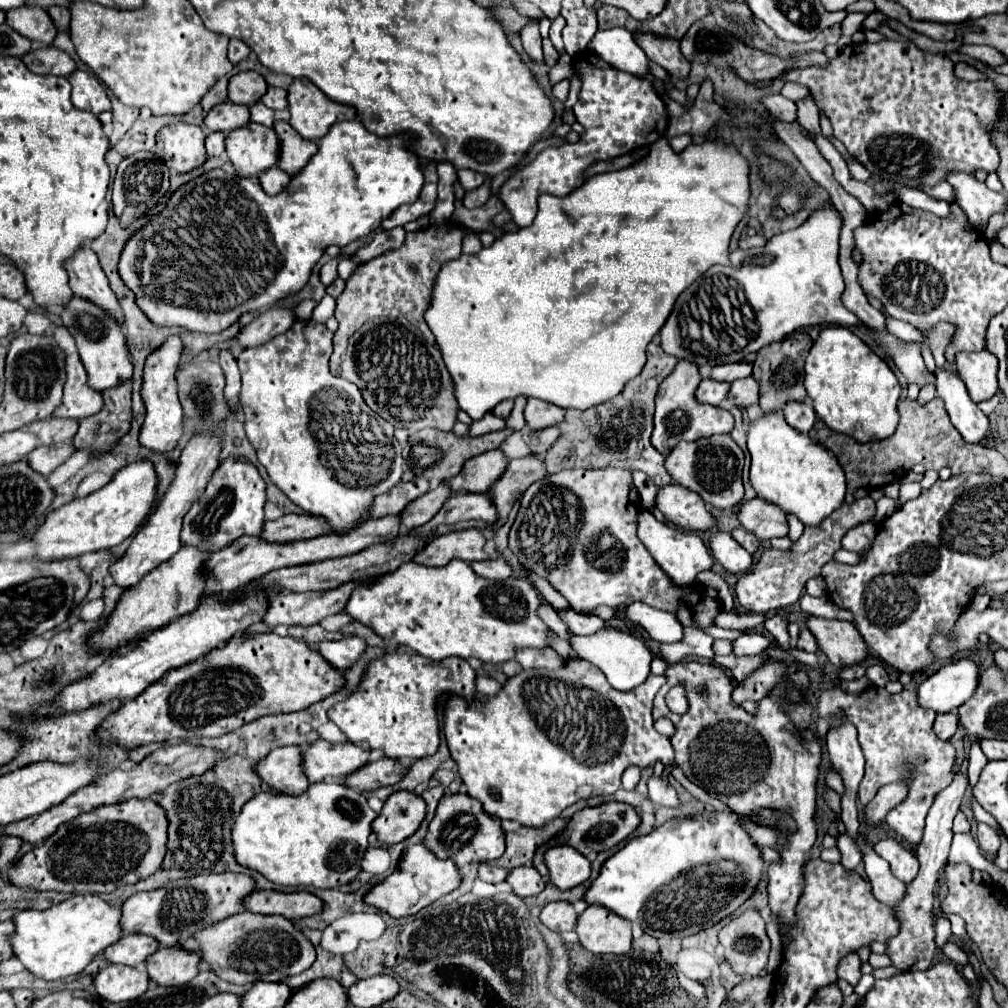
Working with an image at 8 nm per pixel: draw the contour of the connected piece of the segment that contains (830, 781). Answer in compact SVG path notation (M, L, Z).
M828 771L826 775L826 784L830 788L835 788L835 791L840 795L843 796L845 792L845 788L842 782L842 778L838 773L835 771Z

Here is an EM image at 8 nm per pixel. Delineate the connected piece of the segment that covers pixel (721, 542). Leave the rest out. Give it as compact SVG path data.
M717 531L709 537L709 551L713 559L723 565L723 569L735 575L747 573L753 565L751 555L725 531Z

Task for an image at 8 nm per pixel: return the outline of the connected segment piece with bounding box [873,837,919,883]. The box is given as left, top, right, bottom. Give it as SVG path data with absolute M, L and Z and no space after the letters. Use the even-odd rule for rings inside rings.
M887 837L887 839L877 841L873 845L873 849L879 857L883 857L891 865L891 873L897 879L901 879L903 883L909 883L915 879L915 875L919 871L919 861L907 845L903 845L901 841L897 841L893 837Z

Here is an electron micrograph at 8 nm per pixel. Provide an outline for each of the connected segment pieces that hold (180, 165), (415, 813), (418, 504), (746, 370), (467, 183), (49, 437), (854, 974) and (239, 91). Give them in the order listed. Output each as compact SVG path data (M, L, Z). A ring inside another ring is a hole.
M171 123L163 127L157 137L157 155L169 169L187 173L201 167L207 159L205 153L205 131L189 123Z
M397 791L385 799L383 809L371 823L371 829L379 843L389 847L413 835L423 819L425 801L411 791Z
M443 481L437 489L431 489L429 493L421 495L419 499L415 499L403 513L403 529L411 531L415 527L425 525L427 521L431 521L431 517L435 517L435 513L439 513L439 509L443 507L443 503L449 499L451 489L447 485L447 481Z
M741 361L741 363L731 363L731 365L719 365L719 367L713 367L711 371L711 377L717 379L717 381L727 381L727 383L733 383L737 379L743 379L743 377L749 377L751 375L751 363L747 361Z
M461 169L461 171L457 171L457 175L459 175L459 183L465 191L477 189L479 185L485 183L485 177L481 173L475 173L475 171L469 171L469 169Z
M49 417L49 419L33 421L27 429L39 437L41 445L59 445L59 443L71 441L77 427L79 427L77 421Z
M849 953L849 957L843 957L843 961L839 961L837 965L837 977L849 981L851 985L855 985L861 979L861 971L859 971L861 959L857 953Z
M243 71L229 79L229 99L239 105L257 103L267 91L265 79L257 71Z

